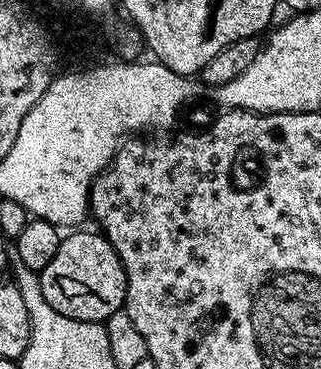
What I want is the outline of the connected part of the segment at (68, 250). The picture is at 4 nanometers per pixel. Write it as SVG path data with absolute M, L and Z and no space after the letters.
M83 229L72 230L60 238L53 261L38 272L41 293L45 293L45 301L49 301L57 313L65 313L65 317L106 324L113 313L124 310L127 301L125 269L106 235L98 230L79 230Z

